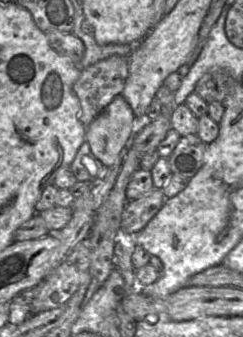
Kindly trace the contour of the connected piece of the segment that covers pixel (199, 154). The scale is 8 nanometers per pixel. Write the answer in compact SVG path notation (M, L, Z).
M198 135L181 137L169 157L169 167L174 175L191 179L204 163L205 144Z

